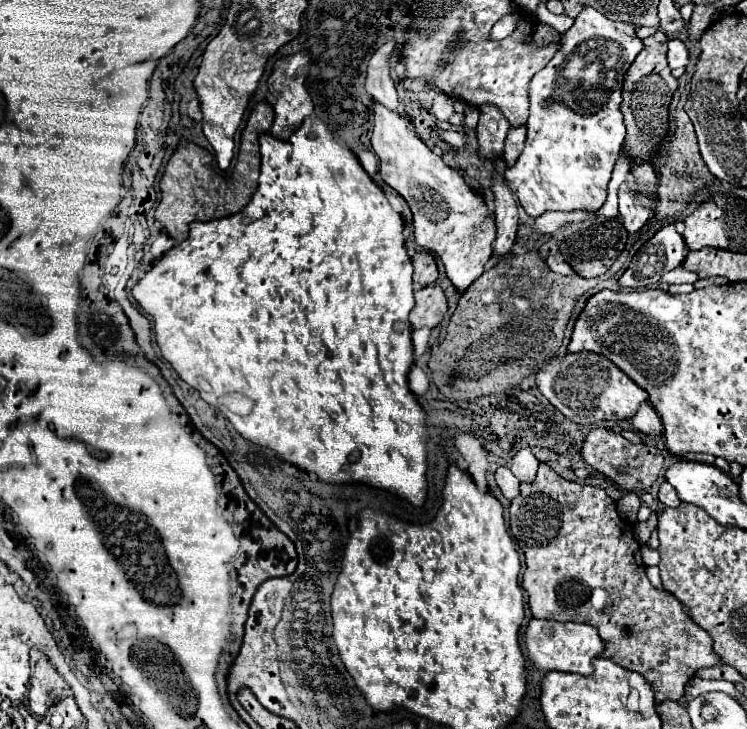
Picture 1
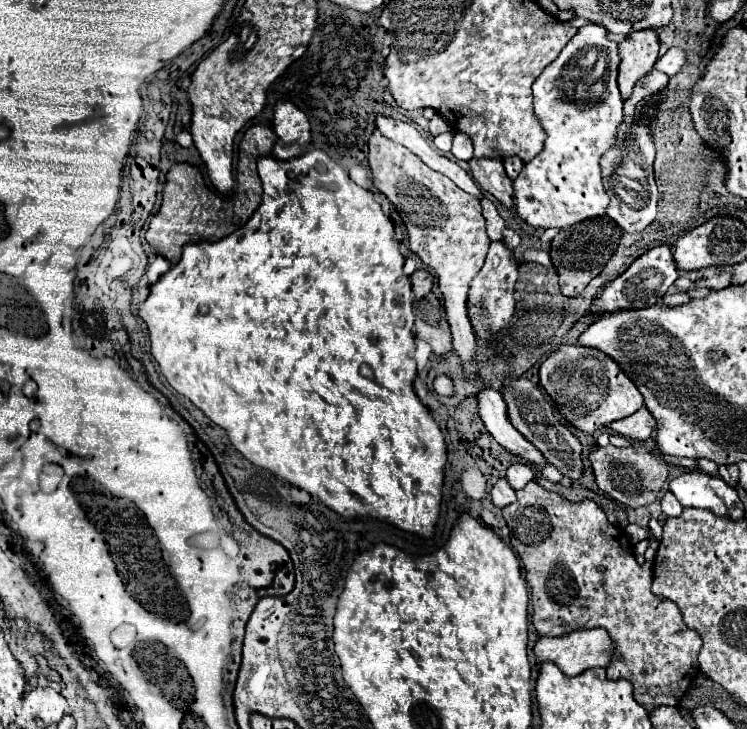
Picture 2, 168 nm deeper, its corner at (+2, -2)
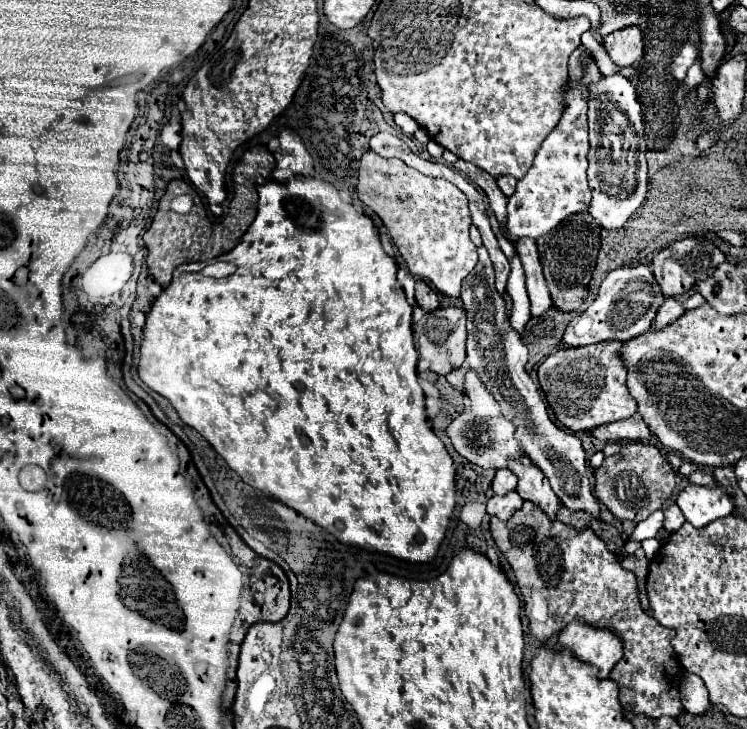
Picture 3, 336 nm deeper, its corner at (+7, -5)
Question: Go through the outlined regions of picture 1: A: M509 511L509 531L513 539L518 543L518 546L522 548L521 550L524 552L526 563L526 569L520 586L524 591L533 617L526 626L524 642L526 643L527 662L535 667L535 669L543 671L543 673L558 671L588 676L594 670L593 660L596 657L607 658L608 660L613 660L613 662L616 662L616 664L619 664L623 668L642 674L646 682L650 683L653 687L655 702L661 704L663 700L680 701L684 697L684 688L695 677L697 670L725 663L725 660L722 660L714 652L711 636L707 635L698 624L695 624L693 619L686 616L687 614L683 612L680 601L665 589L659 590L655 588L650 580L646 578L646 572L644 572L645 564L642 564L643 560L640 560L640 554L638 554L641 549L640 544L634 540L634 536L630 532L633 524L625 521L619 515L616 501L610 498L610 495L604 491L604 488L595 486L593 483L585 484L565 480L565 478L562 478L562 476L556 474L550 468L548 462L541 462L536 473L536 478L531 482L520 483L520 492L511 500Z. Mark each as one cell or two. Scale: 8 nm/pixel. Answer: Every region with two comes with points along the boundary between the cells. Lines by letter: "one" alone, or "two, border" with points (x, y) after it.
A: two, border (533, 617), (593, 625), (605, 644), (601, 656)

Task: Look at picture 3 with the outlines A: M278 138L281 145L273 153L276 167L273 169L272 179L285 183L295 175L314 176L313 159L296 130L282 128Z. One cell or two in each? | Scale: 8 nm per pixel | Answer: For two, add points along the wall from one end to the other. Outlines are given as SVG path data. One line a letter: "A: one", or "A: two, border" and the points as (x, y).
A: one

